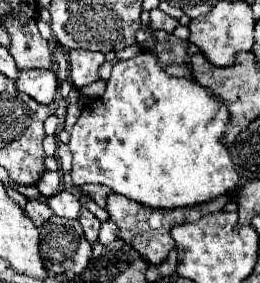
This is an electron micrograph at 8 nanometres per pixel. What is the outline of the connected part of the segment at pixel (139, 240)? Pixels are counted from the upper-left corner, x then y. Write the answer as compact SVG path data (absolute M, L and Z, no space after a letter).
M109 194L107 196L107 214L109 214L109 220L117 226L117 236L131 244L149 264L159 264L167 258L167 254L175 248L173 244L173 238L171 238L171 228L177 226L177 224L185 224L185 222L197 222L201 216L205 216L207 212L221 212L223 206L231 200L229 194L225 196L219 196L211 202L205 202L205 204L197 204L197 206L187 206L187 208L175 208L175 210L155 210L155 208L147 208L143 204L137 204L137 202L131 202L129 198L121 196L121 194Z

